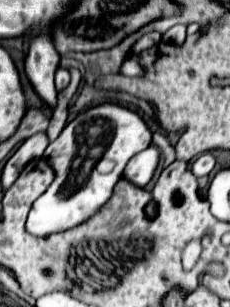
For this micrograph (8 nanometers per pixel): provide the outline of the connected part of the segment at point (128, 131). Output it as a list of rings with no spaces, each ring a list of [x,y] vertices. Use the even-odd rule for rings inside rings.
[[[102,103],[82,111],[46,149],[46,161],[52,165],[56,179],[32,205],[26,229],[32,235],[46,237],[50,233],[76,227],[92,217],[110,199],[112,187],[122,177],[122,169],[128,159],[138,151],[144,151],[150,141],[152,133],[144,119],[118,103]],[[102,157],[114,161],[114,169],[106,175],[92,179],[92,171]]]

